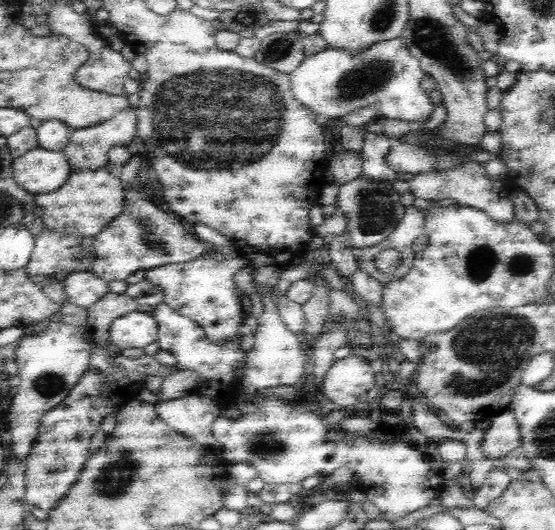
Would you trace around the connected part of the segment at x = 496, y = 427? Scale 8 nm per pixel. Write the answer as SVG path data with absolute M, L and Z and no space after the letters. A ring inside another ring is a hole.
M506 410L504 414L500 414L492 420L492 424L486 432L486 438L484 438L484 450L492 458L494 456L502 458L520 446L520 442L522 442L520 436L522 434L520 434L518 422L514 418L514 412Z

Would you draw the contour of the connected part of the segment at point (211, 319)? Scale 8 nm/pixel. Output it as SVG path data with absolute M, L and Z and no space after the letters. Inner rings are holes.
M211 253L201 260L150 269L146 279L158 283L164 289L164 302L172 310L200 324L210 339L223 341L232 338L244 320L238 300L238 287L233 281L234 275L242 268L252 268L243 255L234 260L225 260L220 255Z

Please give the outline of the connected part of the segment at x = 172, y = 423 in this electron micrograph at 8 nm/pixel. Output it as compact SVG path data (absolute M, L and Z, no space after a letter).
M192 394L187 398L158 401L153 405L154 412L168 424L170 430L194 438L200 444L214 444L210 428L220 412L210 399Z

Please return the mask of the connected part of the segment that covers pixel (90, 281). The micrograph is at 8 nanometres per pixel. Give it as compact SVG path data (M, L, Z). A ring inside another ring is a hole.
M73 272L64 280L60 301L72 301L82 308L92 306L110 292L108 284L92 272Z

